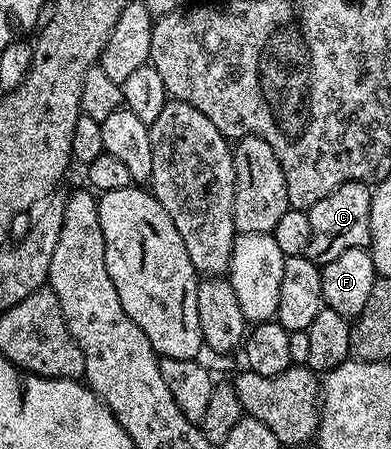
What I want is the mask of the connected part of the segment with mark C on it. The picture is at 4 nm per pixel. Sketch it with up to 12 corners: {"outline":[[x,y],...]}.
{"outline":[[347,182],[307,212],[322,267],[372,241],[373,187]]}

